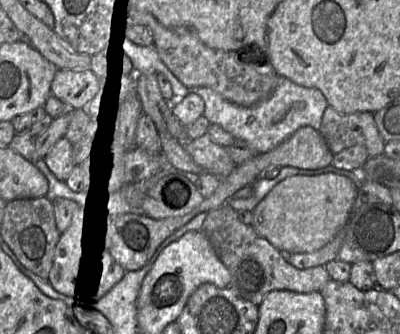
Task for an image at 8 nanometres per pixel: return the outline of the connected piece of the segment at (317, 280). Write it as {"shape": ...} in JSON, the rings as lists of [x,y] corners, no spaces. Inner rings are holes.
{"shape":[[[227,203],[207,213],[201,231],[209,239],[219,259],[228,269],[231,275],[229,287],[241,298],[258,307],[271,291],[288,290],[297,293],[321,291],[331,279],[325,265],[308,269],[292,266],[283,253],[261,237],[252,225],[242,223],[238,212]]]}

